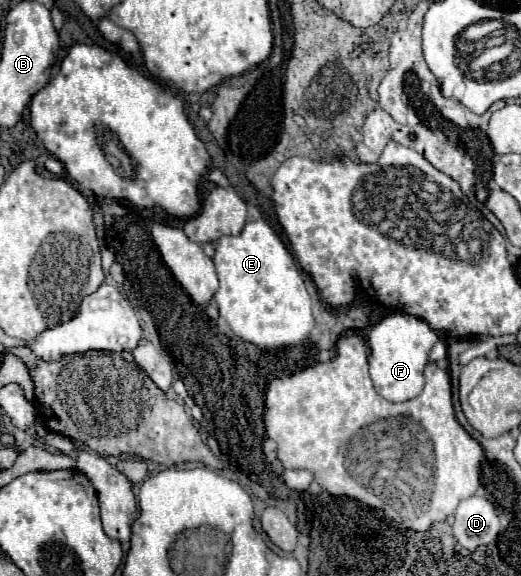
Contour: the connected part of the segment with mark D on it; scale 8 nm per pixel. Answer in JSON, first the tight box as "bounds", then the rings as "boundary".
{"bounds":[452,496,500,550],"boundary":[[[472,496],[458,506],[452,528],[460,546],[476,550],[480,544],[490,544],[498,538],[500,516],[490,498]]]}

